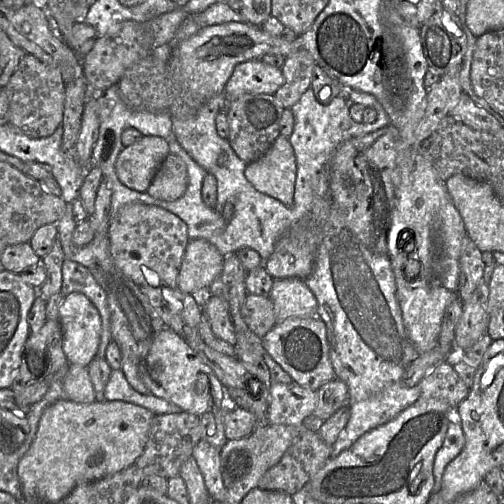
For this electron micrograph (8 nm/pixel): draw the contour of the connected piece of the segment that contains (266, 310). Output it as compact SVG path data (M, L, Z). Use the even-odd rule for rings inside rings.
M249 294L246 296L242 316L259 338L263 338L276 324L274 306L270 297Z

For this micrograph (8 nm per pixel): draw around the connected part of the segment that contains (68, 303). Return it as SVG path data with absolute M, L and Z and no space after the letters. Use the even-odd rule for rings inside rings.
M80 292L67 295L59 309L62 348L69 364L88 367L96 357L101 318L95 305Z

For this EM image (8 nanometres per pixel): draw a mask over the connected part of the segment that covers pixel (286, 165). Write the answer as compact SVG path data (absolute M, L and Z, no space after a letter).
M279 135L262 157L247 164L244 173L257 191L292 207L296 159L289 138Z

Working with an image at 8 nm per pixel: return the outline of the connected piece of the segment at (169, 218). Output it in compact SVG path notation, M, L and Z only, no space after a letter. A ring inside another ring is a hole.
M131 202L123 205L113 217L111 217L110 211L108 237L110 255L114 265L137 286L178 288L178 276L190 238L186 223L177 215L159 206Z

